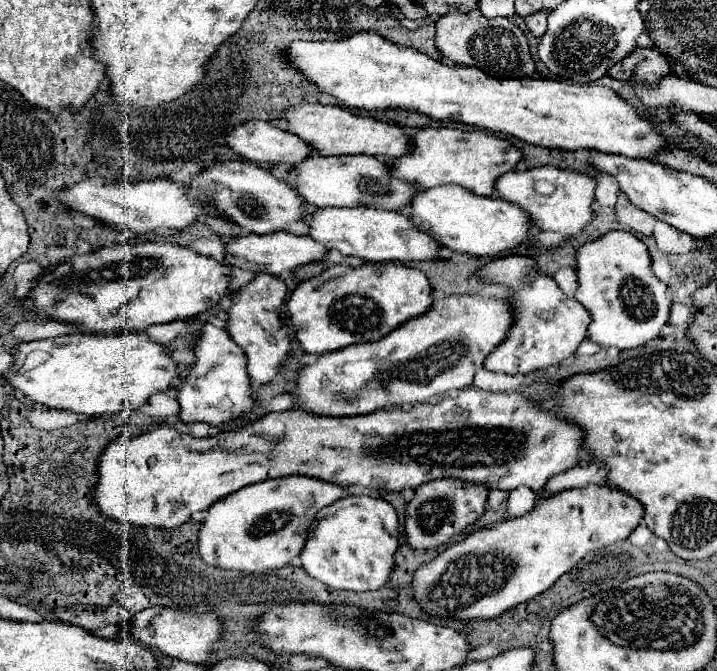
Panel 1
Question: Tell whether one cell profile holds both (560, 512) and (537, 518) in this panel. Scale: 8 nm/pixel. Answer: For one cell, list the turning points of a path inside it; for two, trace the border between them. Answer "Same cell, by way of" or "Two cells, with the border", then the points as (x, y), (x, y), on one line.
Same cell, by way of (548, 511)

